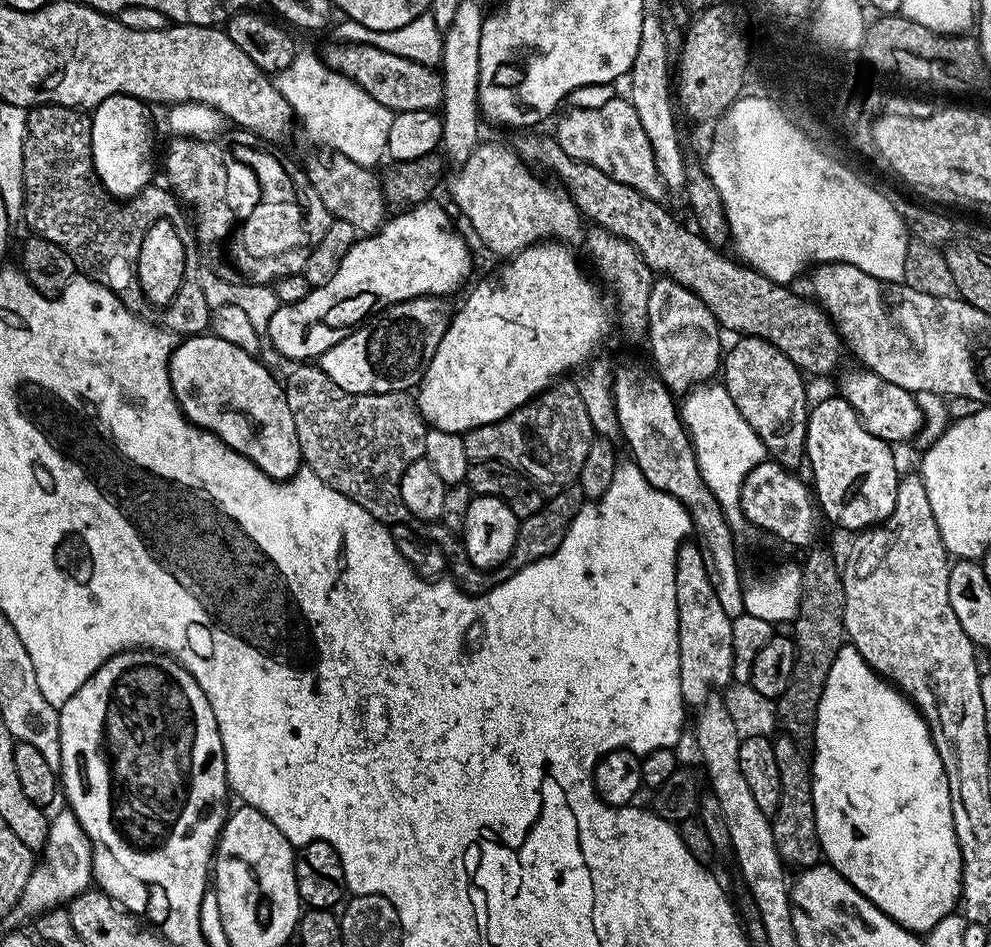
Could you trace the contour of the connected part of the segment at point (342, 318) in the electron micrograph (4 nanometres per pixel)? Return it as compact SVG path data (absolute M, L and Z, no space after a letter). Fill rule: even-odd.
M436 202L420 204L416 208L401 211L385 219L379 232L357 239L342 258L340 268L326 285L311 289L301 301L293 304L281 303L268 319L266 336L272 339L273 346L286 359L312 362L381 310L419 296L447 297L447 292L454 291L471 272L472 252L468 249L467 242L452 229L452 220L448 217L447 210L439 208Z

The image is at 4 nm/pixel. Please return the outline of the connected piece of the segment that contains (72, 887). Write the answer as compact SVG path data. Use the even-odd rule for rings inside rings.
M70 810L63 811L56 817L54 815L51 817L48 841L42 849L44 864L37 863L33 867L14 909L15 915L35 918L42 912L49 912L51 908L67 905L79 892L89 891L93 883L92 844L88 841L88 836L82 830L75 814Z

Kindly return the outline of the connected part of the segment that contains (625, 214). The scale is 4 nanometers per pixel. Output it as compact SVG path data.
M524 134L514 147L529 165L541 164L548 172L557 176L559 183L566 189L568 197L572 199L581 217L585 221L593 222L597 227L605 228L606 231L620 236L623 240L631 242L640 252L640 256L652 269L653 273L663 274L667 279L676 280L682 286L686 286L696 296L706 302L706 306L714 314L721 329L725 333L736 332L740 336L757 336L771 342L775 348L782 350L790 362L800 369L801 373L812 376L824 376L827 372L835 373L841 367L840 344L842 348L842 337L836 331L836 325L832 323L827 312L816 303L815 299L800 300L796 292L791 292L791 287L783 283L771 280L763 276L755 268L749 268L743 262L737 262L731 255L723 256L719 247L713 246L703 236L683 228L670 213L663 207L659 200L651 200L646 194L634 190L634 186L626 186L626 182L618 182L618 178L610 178L610 174L602 174L598 166L590 166L581 160L574 160L566 150L551 135L532 136L536 134Z

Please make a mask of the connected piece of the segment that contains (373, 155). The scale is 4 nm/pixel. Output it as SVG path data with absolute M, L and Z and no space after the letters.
M297 51L294 62L290 62L290 66L286 66L286 70L279 72L278 87L288 105L292 107L298 124L304 127L305 134L316 143L316 146L340 152L354 162L369 166L376 166L380 159L385 159L394 113L386 106L382 106L382 102L378 102L370 94L366 94L366 90L362 90L362 86L350 78L346 78L342 73L335 72L330 66L326 66L317 53L315 56L312 52Z

